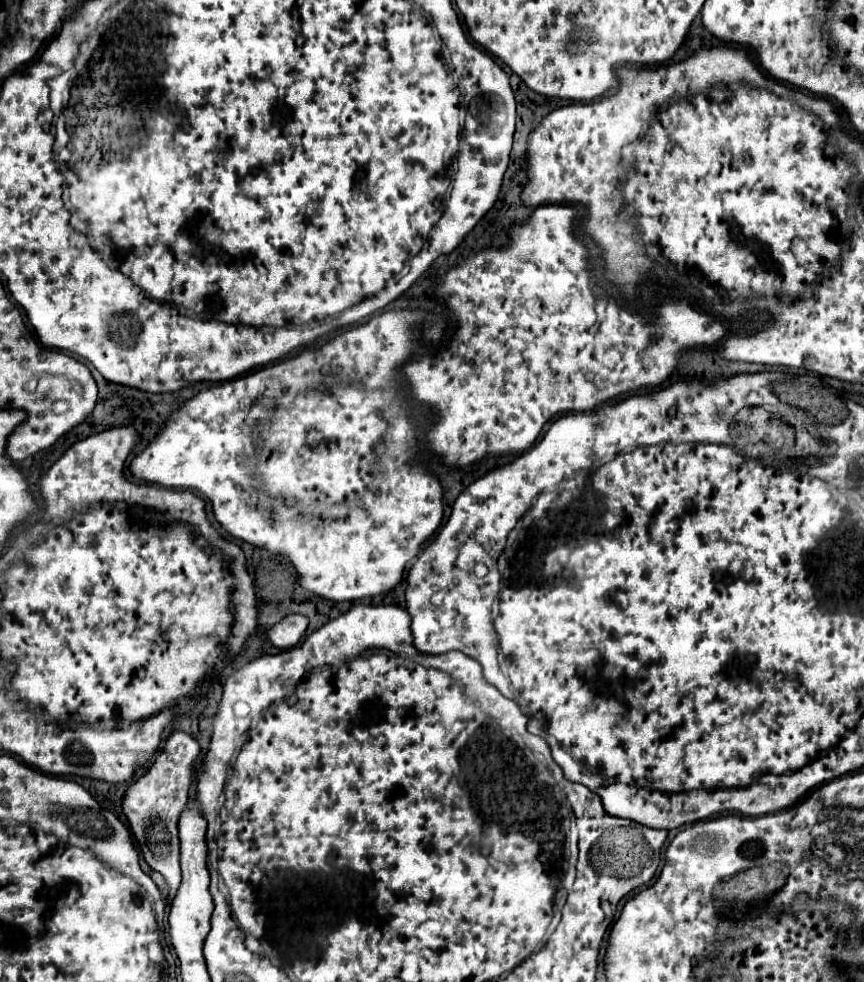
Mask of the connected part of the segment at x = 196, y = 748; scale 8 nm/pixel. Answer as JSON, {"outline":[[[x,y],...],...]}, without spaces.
{"outline":[[[172,731],[168,741],[164,743],[162,753],[158,753],[154,765],[148,769],[144,777],[140,777],[136,783],[132,783],[124,795],[122,809],[130,821],[132,833],[136,841],[142,847],[144,861],[158,873],[164,875],[168,883],[168,901],[172,901],[178,893],[178,887],[182,883],[180,875],[180,843],[178,843],[178,833],[176,833],[176,823],[178,815],[184,809],[188,801],[188,791],[190,785],[194,783],[196,775],[196,763],[200,759],[200,743],[192,739],[184,731]]]}

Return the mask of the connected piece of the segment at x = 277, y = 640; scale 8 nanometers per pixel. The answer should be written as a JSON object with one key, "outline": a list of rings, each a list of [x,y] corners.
{"outline":[[[288,615],[272,629],[268,629],[268,639],[278,649],[292,649],[300,643],[308,629],[308,619],[304,615]]]}

